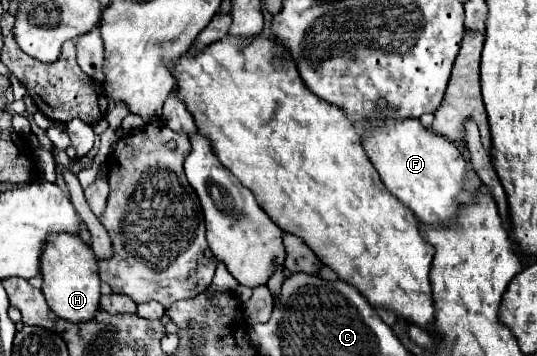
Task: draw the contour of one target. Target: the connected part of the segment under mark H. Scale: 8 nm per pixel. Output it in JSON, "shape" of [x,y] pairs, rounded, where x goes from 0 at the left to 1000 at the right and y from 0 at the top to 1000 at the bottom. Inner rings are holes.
{"shape":[[[128,654],[95,660],[76,716],[76,772],[80,772],[80,829],[88,840],[88,857],[102,874],[102,885],[132,907],[158,907],[177,890],[188,840],[184,750],[169,694],[158,688],[151,666]]]}

